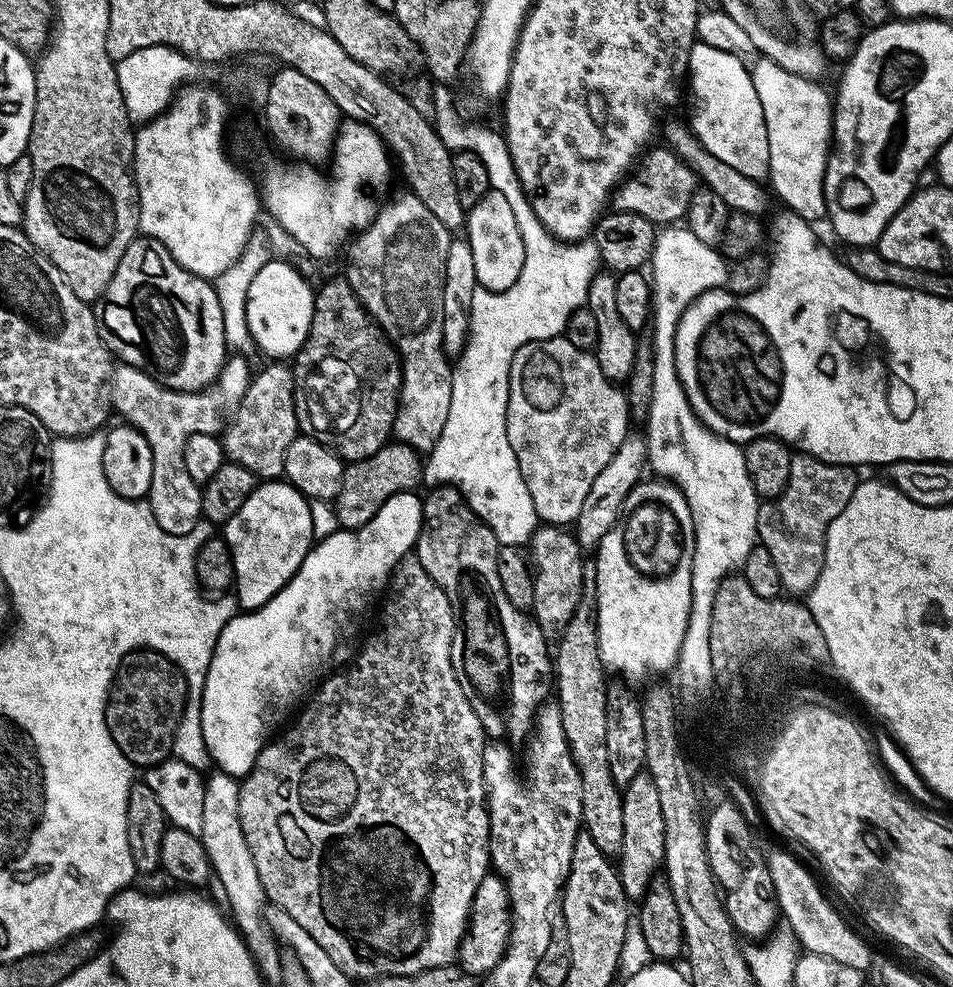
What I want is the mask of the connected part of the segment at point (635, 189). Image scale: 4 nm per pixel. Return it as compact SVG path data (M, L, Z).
M649 147L645 151L639 165L640 173L638 168L635 174L629 175L617 187L610 204L618 212L642 214L642 218L654 225L672 226L687 217L690 198L694 198L698 187L698 177L696 171L685 160L681 160L671 148L656 147Z

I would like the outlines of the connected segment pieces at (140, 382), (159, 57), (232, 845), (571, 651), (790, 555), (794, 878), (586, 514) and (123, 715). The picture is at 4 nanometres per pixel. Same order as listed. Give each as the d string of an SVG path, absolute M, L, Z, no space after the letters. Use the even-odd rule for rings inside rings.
M232 354L225 359L224 368L220 372L214 384L198 392L179 392L173 388L167 388L159 384L153 376L147 376L140 369L129 364L117 363L112 369L112 407L117 413L121 412L123 423L132 425L150 442L150 454L154 458L154 474L150 478L150 490L147 494L147 502L152 508L154 518L158 522L161 533L164 534L190 534L194 526L201 523L202 513L200 510L201 485L190 478L190 473L186 471L186 458L184 457L184 447L186 438L190 434L201 431L202 426L212 426L223 418L231 417L232 413L238 410L242 398L248 389L248 383L253 378L253 369L248 369L245 357L240 354Z
M150 46L134 50L116 64L118 86L122 90L122 102L126 102L126 114L133 122L147 122L167 110L178 93L196 76L197 61L179 52L177 48Z
M216 770L213 771L213 776L210 775L205 779L204 789L206 790L206 798L204 799L203 809L202 809L202 834L200 835L200 839L204 841L204 849L206 850L206 854L210 858L210 862L212 863L212 871L214 873L215 879L220 879L220 884L224 887L224 896L228 899L228 908L227 911L230 913L232 911L231 919L234 921L235 927L239 929L241 933L245 932L263 932L265 931L266 925L264 923L264 909L266 907L266 897L264 895L264 891L262 890L262 882L258 878L258 870L254 870L254 858L250 854L250 846L246 846L246 838L242 834L242 822L238 818L238 794L240 793L240 780L235 776L227 776L225 772Z
M588 562L584 566L584 575L588 577L584 581L584 597L580 605L574 610L566 630L558 637L557 646L554 648L554 700L560 705L562 714L562 730L566 734L566 742L572 751L574 762L578 766L578 774L582 778L582 821L583 831L598 842L598 850L609 858L619 857L622 850L622 795L621 785L614 782L614 774L610 774L610 757L606 750L606 722L608 721L608 702L610 693L604 685L606 669L600 651L598 650L598 630L596 629L596 581L592 579L596 575L595 563Z
M796 454L790 462L790 478L782 494L761 503L756 523L758 543L770 550L778 566L778 578L782 578L782 589L789 597L803 597L818 582L828 527L846 510L846 502L850 502L858 483L856 472L855 467L847 464L831 464Z
M788 852L770 853L766 856L766 863L779 913L788 922L787 927L801 949L809 955L828 957L851 969L869 971L872 962L869 946L836 913L835 906L820 893L815 878Z
M629 434L622 442L622 446L618 446L614 458L610 458L610 462L606 462L602 474L598 474L598 478L594 478L594 486L590 486L590 494L586 494L586 502L582 502L582 510L578 510L578 518L574 521L574 535L581 549L599 548L602 538L620 519L620 511L630 490L635 484L641 483L647 463L647 439L643 435Z
M133 650L127 652L122 662L116 668L116 677L112 680L112 687L108 690L107 713L110 717L112 737L126 754L126 758L134 766L141 764L141 769L147 770L152 765L169 759L173 755L172 744L175 742L175 732L183 718L184 704L187 702L187 682L184 674L172 660L166 659L161 652L151 650Z

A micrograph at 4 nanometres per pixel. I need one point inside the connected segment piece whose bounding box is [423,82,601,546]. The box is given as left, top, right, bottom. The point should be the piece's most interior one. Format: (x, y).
(473, 455)

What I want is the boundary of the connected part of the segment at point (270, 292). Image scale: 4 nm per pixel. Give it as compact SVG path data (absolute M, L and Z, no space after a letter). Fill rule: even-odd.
M276 258L269 259L268 264L258 270L246 298L246 322L253 345L276 362L295 357L301 344L306 342L315 309L314 288L308 285L307 278L294 265Z

